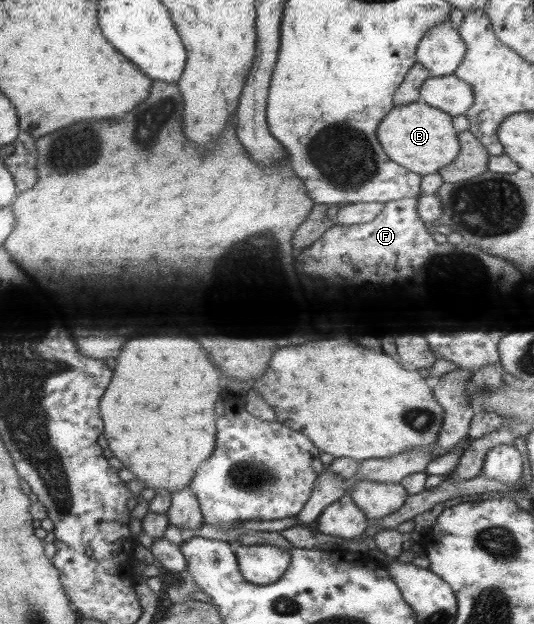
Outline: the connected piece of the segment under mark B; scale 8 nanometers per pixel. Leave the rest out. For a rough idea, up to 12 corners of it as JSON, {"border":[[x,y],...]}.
{"border":[[393,106],[375,130],[385,156],[418,176],[459,154],[451,117]]}

